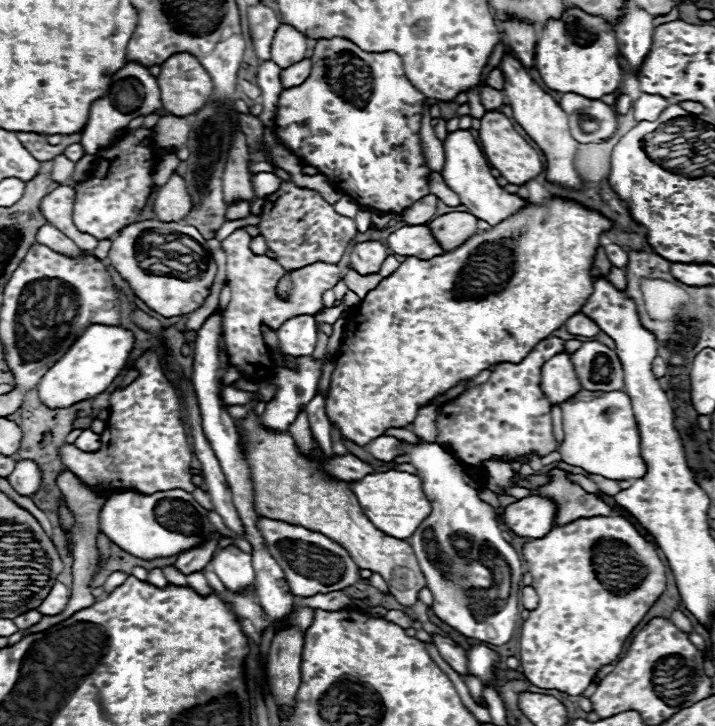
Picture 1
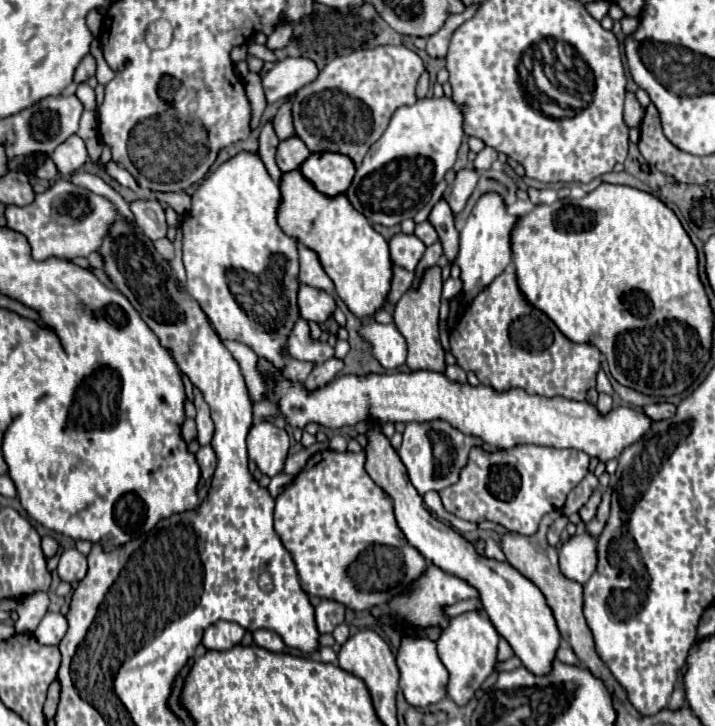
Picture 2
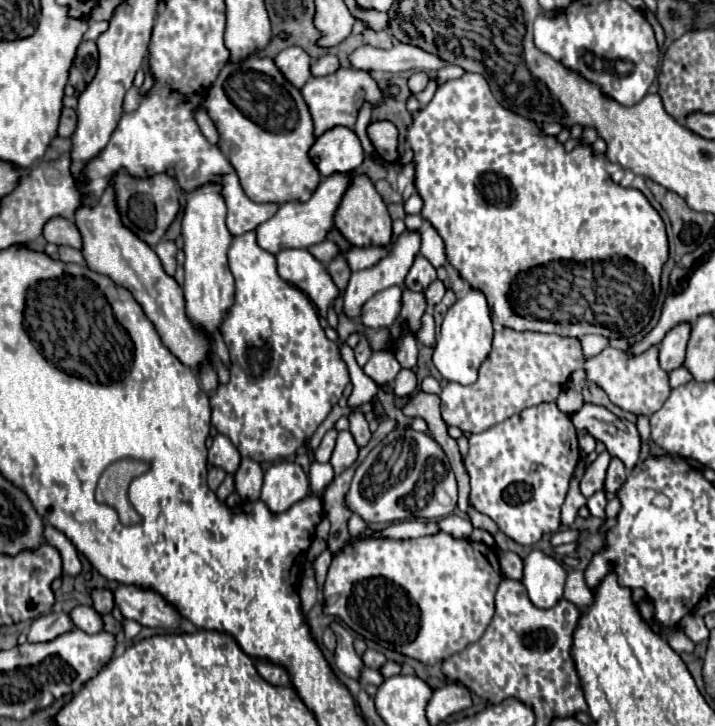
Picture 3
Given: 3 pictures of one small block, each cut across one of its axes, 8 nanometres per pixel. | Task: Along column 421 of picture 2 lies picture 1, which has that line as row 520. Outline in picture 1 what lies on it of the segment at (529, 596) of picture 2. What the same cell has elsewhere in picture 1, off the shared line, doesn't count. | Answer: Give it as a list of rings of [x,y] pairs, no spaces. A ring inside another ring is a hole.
[[[526,496],[514,504],[508,504],[498,516],[498,524],[508,528],[516,536],[542,538],[554,526],[556,506],[542,496]]]

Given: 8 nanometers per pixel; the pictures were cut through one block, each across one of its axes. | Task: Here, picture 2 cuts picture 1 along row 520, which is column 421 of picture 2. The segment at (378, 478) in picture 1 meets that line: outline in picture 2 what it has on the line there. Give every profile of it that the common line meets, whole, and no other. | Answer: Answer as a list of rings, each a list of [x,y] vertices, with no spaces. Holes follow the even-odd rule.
[[[264,358],[260,360],[260,370],[270,372],[270,378],[276,382],[270,398],[280,404],[282,416],[294,428],[304,428],[308,422],[318,422],[326,428],[342,428],[370,420],[376,420],[380,424],[444,420],[460,432],[478,436],[498,450],[514,448],[518,444],[538,444],[582,450],[588,456],[606,462],[610,458],[618,458],[626,446],[640,440],[652,424],[650,418],[630,406],[620,406],[608,416],[602,416],[596,406],[590,406],[586,402],[574,402],[560,396],[530,396],[520,388],[494,392],[492,388],[482,384],[456,384],[450,382],[444,374],[426,370],[408,374],[370,374],[368,378],[348,374],[332,380],[330,384],[314,392],[308,392],[304,384],[284,380],[278,370]]]

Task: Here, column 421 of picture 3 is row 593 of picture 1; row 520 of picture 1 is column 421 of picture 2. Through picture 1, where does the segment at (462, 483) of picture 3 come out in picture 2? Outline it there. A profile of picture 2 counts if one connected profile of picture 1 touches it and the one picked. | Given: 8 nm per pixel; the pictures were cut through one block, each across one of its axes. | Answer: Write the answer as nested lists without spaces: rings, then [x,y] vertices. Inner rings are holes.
[[[440,268],[426,270],[422,284],[418,290],[408,290],[394,310],[394,322],[400,334],[406,338],[408,344],[408,368],[412,372],[418,370],[432,370],[432,372],[446,372],[444,362],[444,348],[440,344],[438,334],[438,314],[440,314],[440,294],[442,294],[442,276]]]

